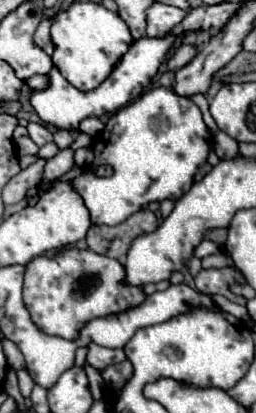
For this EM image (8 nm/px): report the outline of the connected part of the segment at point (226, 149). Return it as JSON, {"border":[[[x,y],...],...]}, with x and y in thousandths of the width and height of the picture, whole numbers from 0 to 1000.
{"border":[[[855,315],[840,324],[840,354],[832,358],[840,358],[855,383],[918,383],[918,378],[934,378],[926,344],[910,334],[895,334],[895,324],[879,324],[871,315]]]}

